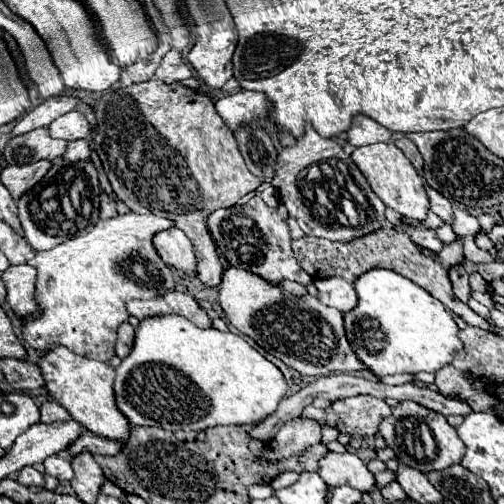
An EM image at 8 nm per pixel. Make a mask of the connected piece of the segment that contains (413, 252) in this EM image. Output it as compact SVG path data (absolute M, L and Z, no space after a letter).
M385 225L383 229L369 233L365 237L359 237L351 243L339 243L339 241L329 241L329 239L317 239L317 237L303 237L293 241L293 251L295 257L299 261L299 265L315 279L323 279L323 277L341 277L349 283L355 283L363 273L367 273L369 269L381 267L381 269L391 269L407 279L411 279L415 285L419 285L421 289L429 291L435 299L439 299L449 311L453 311L455 315L459 315L467 325L479 327L479 329L487 329L487 331L495 331L495 327L479 317L477 313L473 313L469 309L469 305L461 303L451 289L451 281L449 281L449 269L453 265L459 265L463 261L463 245L461 241L449 243L443 247L441 253L437 253L435 259L425 257L423 253L419 253L419 249L415 247L415 243L401 231L395 231L393 227Z

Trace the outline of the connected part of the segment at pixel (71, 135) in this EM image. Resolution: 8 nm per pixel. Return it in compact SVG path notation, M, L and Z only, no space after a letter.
M69 111L69 113L61 115L61 117L57 117L49 125L49 131L51 131L53 137L59 137L59 139L65 139L65 141L87 139L93 133L91 125L87 123L83 113L79 113L79 111Z

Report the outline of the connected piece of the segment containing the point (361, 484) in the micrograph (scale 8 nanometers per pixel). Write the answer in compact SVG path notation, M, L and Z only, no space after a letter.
M329 453L319 463L319 475L329 487L349 485L361 493L375 487L375 477L355 453Z

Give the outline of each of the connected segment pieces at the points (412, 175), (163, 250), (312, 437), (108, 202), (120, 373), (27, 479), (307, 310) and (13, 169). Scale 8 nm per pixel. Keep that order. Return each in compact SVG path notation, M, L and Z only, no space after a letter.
M393 141L357 147L351 157L353 157L355 165L361 169L361 173L365 175L371 189L377 193L377 197L387 207L391 207L397 213L401 213L403 217L409 217L409 219L415 219L415 221L425 221L427 219L429 197L425 193L423 179L419 177L415 167L409 163L409 159L403 155L403 151L395 147Z
M173 227L169 231L161 231L155 235L153 239L157 253L161 255L161 259L169 265L175 267L179 271L183 271L185 275L195 275L195 267L197 267L197 259L195 259L195 251L191 241L187 239L187 235Z
M293 419L285 423L279 433L265 445L263 459L267 463L277 463L281 459L297 457L311 445L317 445L321 441L321 427L317 423L309 423L309 419Z
M103 193L103 197L101 197L101 217L103 219L111 219L113 215L117 215L117 209L115 209L115 199L111 197L111 195L107 195L107 193Z
M161 315L161 317L149 317L143 319L137 327L137 335L135 335L135 345L133 351L121 361L121 365L117 367L117 377L115 377L115 395L117 395L117 407L123 411L123 415L131 421L131 425L143 425L143 427L161 427L161 429L169 429L169 431L203 431L207 427L217 427L217 425L257 425L261 423L265 417L269 417L271 413L277 411L279 401L285 397L287 391L287 383L283 379L283 373L279 371L279 367L275 367L271 361L267 361L261 353L257 353L247 341L243 341L239 335L227 331L217 331L217 329L199 329L197 325L193 325L191 321L187 321L185 317L179 315Z
M23 467L19 473L17 473L17 481L25 487L31 487L31 485L39 485L43 487L45 485L45 479L39 471L35 471L33 467Z
M229 267L223 273L221 285L219 285L219 301L225 311L227 321L237 327L241 333L249 335L257 345L261 345L267 353L275 355L281 359L287 367L293 367L301 375L307 377L321 377L321 375L331 375L333 371L357 371L357 369L367 369L361 367L361 361L357 355L353 355L353 349L349 347L349 341L345 339L345 329L343 329L343 313L323 305L317 297L305 295L305 297L293 297L289 295L281 285L271 285L265 283L259 275L253 275L249 271L241 271L237 267Z
M37 161L31 165L9 165L1 171L1 183L9 189L11 197L17 201L25 191L29 191L47 171L51 163L49 161Z

